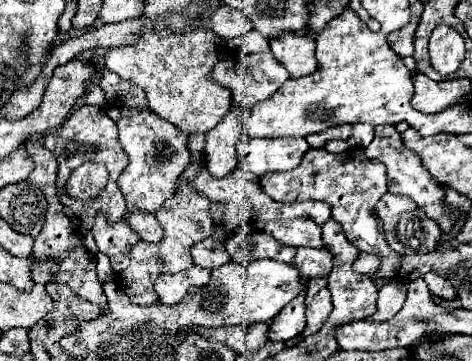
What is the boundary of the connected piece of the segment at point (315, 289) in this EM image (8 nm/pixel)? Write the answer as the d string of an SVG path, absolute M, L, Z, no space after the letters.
M327 279L325 281L309 281L307 285L307 325L303 329L303 333L299 335L299 339L309 337L311 333L315 333L317 329L321 329L321 325L325 323L325 317L331 313L331 297L329 297L329 289L327 289Z

